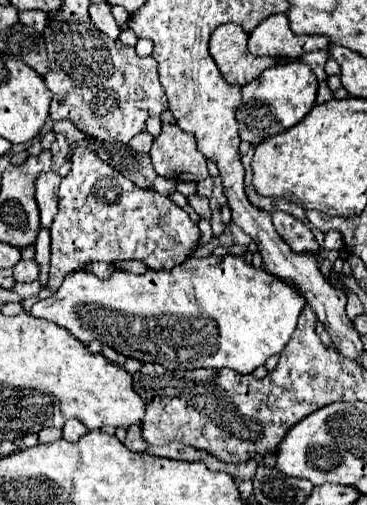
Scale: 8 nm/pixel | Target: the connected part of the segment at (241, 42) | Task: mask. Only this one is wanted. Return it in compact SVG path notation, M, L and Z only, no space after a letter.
M220 24L210 36L210 56L230 84L248 84L266 68L284 64L288 58L256 58L248 52L248 34L238 24Z

